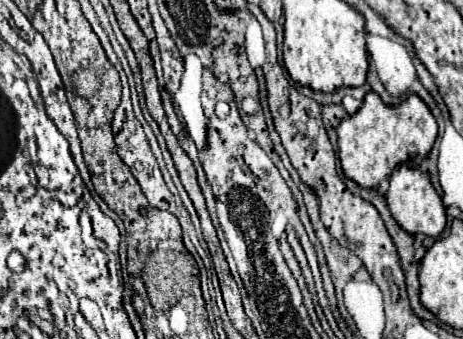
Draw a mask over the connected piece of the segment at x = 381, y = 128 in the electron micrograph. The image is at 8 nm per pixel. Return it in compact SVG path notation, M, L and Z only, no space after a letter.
M368 92L356 114L346 116L338 126L340 164L348 178L364 188L378 188L392 170L412 160L420 164L438 136L438 122L418 94L410 94L398 106L386 106L376 92Z

